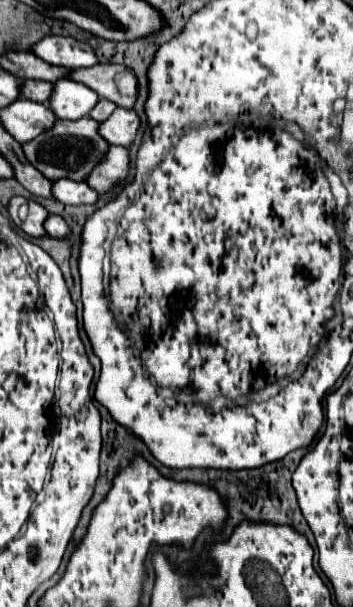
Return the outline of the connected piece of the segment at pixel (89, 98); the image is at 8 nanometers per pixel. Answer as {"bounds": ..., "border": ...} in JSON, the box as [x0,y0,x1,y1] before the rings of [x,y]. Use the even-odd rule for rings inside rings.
{"bounds":[48,79,98,119],"border":[[[60,79],[54,83],[52,95],[48,99],[48,109],[58,119],[80,119],[86,117],[92,107],[98,103],[98,95],[86,85],[74,83],[70,79]]]}

